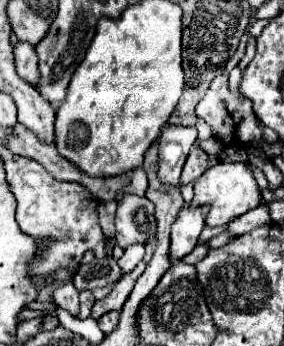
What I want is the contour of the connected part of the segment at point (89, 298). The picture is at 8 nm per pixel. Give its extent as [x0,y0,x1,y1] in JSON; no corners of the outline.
[80,291,94,319]

